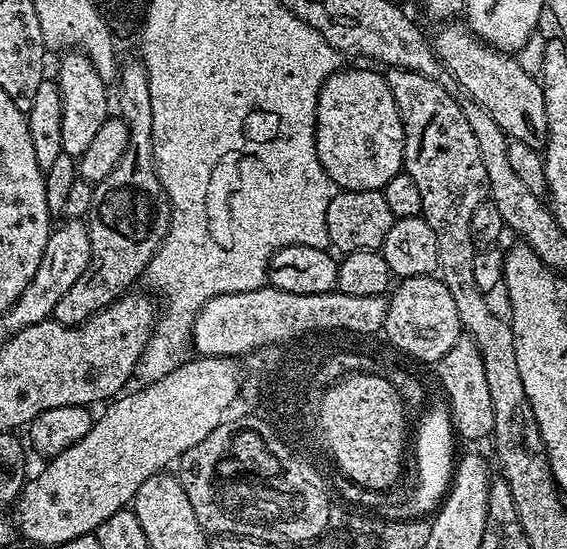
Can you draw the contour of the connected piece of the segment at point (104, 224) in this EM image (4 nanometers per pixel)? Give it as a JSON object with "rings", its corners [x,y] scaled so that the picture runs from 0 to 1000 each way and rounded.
{"rings":[[[249,111],[224,115],[208,124],[206,153],[210,151],[210,202],[208,215],[228,235],[228,264],[224,275],[206,293],[199,315],[185,322],[185,330],[166,335],[162,372],[150,393],[157,439],[160,441],[160,466],[143,505],[136,505],[136,519],[108,541],[97,557],[95,583],[116,596],[136,596],[148,588],[159,574],[169,574],[178,563],[185,563],[194,552],[203,550],[238,515],[238,506],[250,503],[259,490],[259,477],[273,464],[273,457],[287,444],[295,428],[295,417],[302,408],[302,368],[295,364],[291,344],[273,313],[270,293],[270,268],[266,264],[266,242],[270,239],[270,195],[263,191],[263,140],[256,118]]]}

